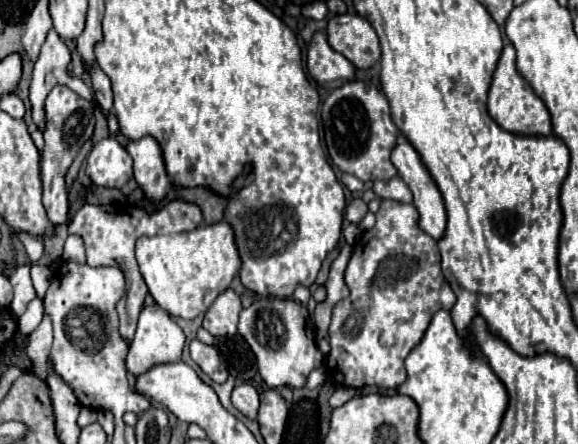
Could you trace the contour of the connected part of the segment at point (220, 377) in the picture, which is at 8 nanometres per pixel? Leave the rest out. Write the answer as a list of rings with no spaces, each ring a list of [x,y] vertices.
[[[193,339],[191,345],[189,345],[189,351],[191,351],[191,359],[201,367],[201,371],[205,371],[213,381],[217,383],[223,383],[227,379],[227,369],[225,365],[221,363],[219,359],[219,353],[211,347],[211,345],[205,345],[201,343],[199,339]]]

